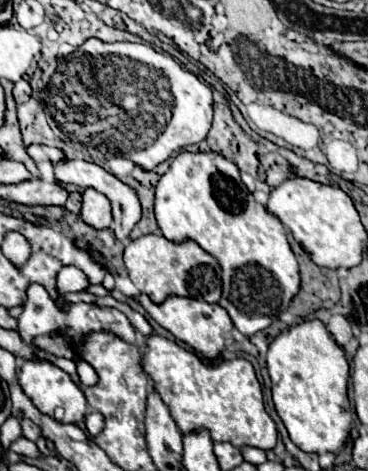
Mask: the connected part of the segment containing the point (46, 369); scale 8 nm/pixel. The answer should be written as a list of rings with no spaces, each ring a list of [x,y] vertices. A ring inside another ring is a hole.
[[[25,361],[23,367],[21,367],[21,373],[17,375],[17,379],[19,379],[19,385],[21,385],[23,393],[33,401],[33,405],[41,413],[53,417],[53,411],[57,407],[63,407],[63,411],[65,411],[63,423],[79,423],[85,417],[87,399],[85,399],[83,391],[69,379],[69,375],[65,371],[61,371],[53,363],[47,363],[47,361]]]

